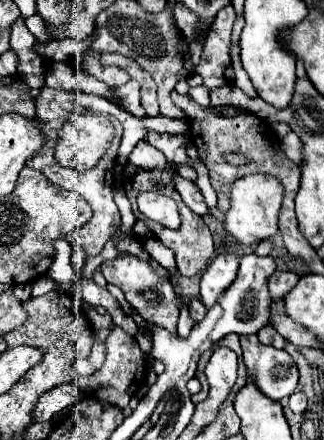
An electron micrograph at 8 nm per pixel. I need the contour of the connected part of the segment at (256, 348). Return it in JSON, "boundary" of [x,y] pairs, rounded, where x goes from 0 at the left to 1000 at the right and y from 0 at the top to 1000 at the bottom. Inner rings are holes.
{"boundary":[[[744,761],[744,789],[769,857],[824,902],[873,911],[910,889],[923,843],[886,798],[806,784],[793,761]]]}

